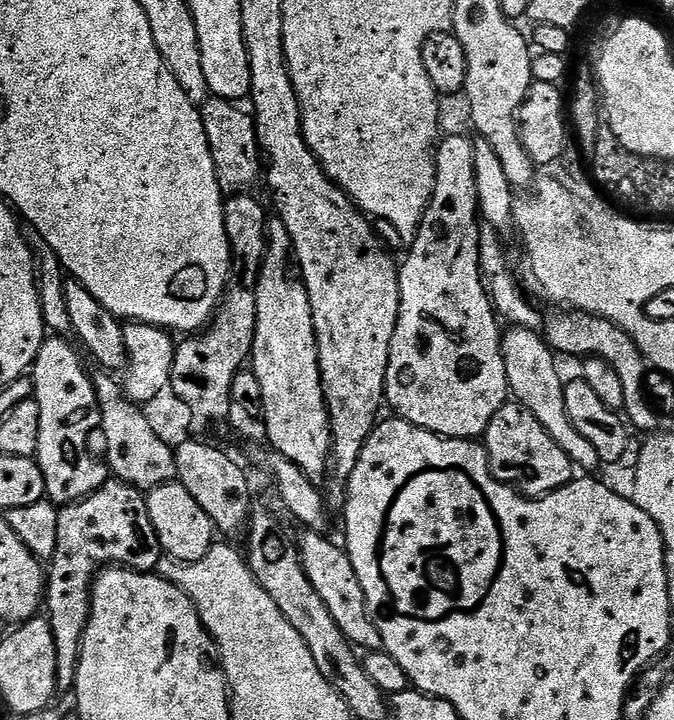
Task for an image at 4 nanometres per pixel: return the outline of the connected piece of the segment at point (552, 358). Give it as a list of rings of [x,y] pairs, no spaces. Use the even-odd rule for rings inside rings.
[[[512,326],[503,333],[500,349],[506,364],[508,391],[514,397],[515,403],[530,410],[530,414],[538,418],[542,430],[546,430],[546,434],[550,434],[550,438],[554,438],[554,442],[562,446],[562,454],[570,458],[573,466],[579,471],[581,468],[584,471],[581,473],[584,474],[595,473],[592,471],[601,467],[600,455],[598,450],[594,450],[594,446],[590,446],[590,442],[586,442],[586,438],[582,438],[582,434],[578,434],[574,422],[570,422],[570,414],[566,414],[566,380],[565,377],[560,377],[560,368],[556,365],[557,353],[549,348],[547,340],[539,331],[530,331],[532,330],[526,326]]]

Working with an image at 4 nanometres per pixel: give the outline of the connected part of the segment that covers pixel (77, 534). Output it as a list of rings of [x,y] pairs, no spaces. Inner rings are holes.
[[[105,482],[97,492],[59,509],[58,542],[46,568],[46,619],[54,634],[57,689],[75,685],[80,640],[88,624],[92,586],[98,573],[109,566],[155,573],[162,564],[160,556],[158,534],[150,522],[145,493],[139,488]]]

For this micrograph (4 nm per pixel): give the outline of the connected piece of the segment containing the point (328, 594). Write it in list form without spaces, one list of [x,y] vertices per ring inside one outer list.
[[[307,530],[301,533],[300,544],[298,543],[300,565],[304,568],[310,586],[314,586],[318,598],[322,598],[322,602],[326,604],[326,610],[330,610],[330,618],[334,618],[338,630],[348,639],[348,643],[357,649],[379,649],[380,635],[368,618],[368,609],[364,607],[362,586],[354,574],[354,566],[350,562],[347,551],[339,543],[336,545],[323,540],[325,538],[323,535]]]

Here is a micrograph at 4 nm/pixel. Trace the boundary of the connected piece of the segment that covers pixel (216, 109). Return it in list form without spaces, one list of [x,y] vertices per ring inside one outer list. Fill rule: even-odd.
[[[217,96],[204,101],[199,105],[200,117],[202,118],[202,126],[206,126],[206,142],[210,146],[210,154],[214,158],[214,170],[216,171],[216,180],[220,183],[221,193],[224,194],[240,194],[248,188],[256,180],[256,175],[262,172],[262,157],[260,147],[256,141],[256,124],[252,121],[251,115],[247,111],[244,112],[239,103],[223,100]]]

